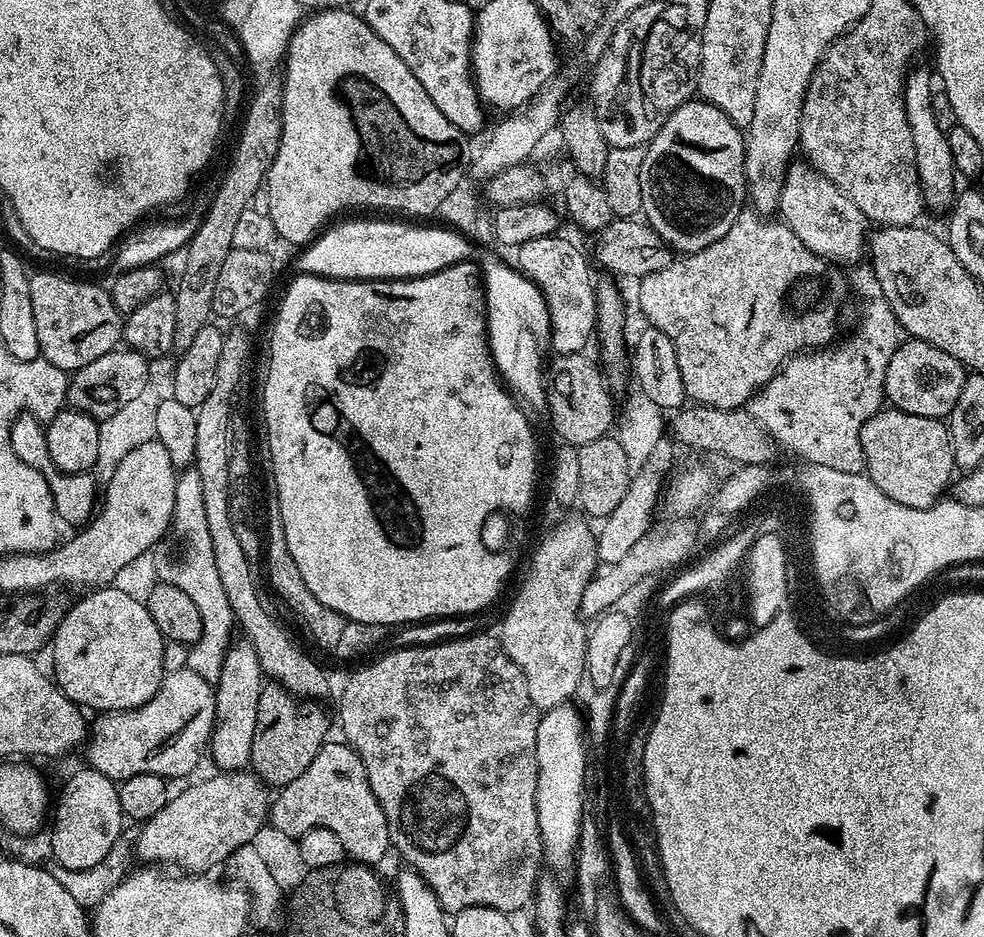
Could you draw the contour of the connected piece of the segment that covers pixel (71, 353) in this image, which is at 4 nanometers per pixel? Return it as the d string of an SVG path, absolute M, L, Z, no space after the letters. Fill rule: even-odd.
M33 271L30 275L30 303L34 305L34 327L38 330L41 357L63 372L71 374L82 366L90 366L94 358L102 358L102 354L113 351L121 343L125 317L114 306L111 291L105 285L103 288L88 280L75 280L60 272Z

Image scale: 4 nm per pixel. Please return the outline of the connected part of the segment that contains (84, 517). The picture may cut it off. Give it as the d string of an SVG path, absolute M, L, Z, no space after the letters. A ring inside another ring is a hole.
M27 414L17 416L10 430L10 446L14 446L14 454L18 454L18 458L22 458L22 462L26 462L26 466L38 469L46 478L46 482L50 486L50 494L54 498L56 519L61 525L84 526L91 521L98 508L97 477L92 472L62 473L56 469L54 462L50 462L50 454L46 450L46 438L41 421Z

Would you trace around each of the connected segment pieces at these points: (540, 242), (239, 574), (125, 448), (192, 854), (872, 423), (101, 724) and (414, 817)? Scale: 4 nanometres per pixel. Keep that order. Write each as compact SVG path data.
M557 234L554 236L547 236L546 238L534 238L530 242L520 245L520 247L515 249L514 252L514 256L516 256L516 261L514 261L514 264L515 267L520 270L520 272L522 272L525 276L531 279L533 283L536 284L538 290L541 291L541 294L545 298L546 306L549 308L550 326L552 327L550 345L551 351L558 356L569 356L575 352L584 352L585 349L587 349L587 344L590 342L593 343L594 333L596 330L596 285L594 283L594 275L592 276L591 270L588 269L587 258L584 257L583 254L571 244L570 241L563 240L562 236L563 235Z
M240 328L227 329L222 342L222 354L218 358L218 370L214 373L214 386L202 406L196 409L196 432L194 458L192 464L198 478L202 478L202 499L206 505L206 523L210 529L210 538L214 544L214 562L218 565L218 578L222 578L222 587L226 589L226 598L230 598L230 610L236 624L242 631L243 639L254 646L258 654L260 671L269 681L275 682L293 696L301 698L324 698L328 692L328 676L303 652L305 649L290 635L286 628L266 614L258 598L254 581L250 576L241 543L235 538L234 525L228 509L228 491L230 490L230 446L231 420L234 412L232 395L236 392L236 383L244 376L244 367L248 364L248 336Z
M173 355L157 357L150 366L146 386L138 394L138 398L131 399L126 405L120 407L110 418L99 423L98 458L96 459L95 471L97 477L107 480L112 477L119 462L142 442L155 440L155 415L161 402L172 399L174 394L174 370L176 359Z
M245 770L243 772L217 771L216 776L209 780L200 780L189 788L184 788L180 793L173 795L154 814L154 818L143 821L140 837L134 840L134 852L152 866L168 866L164 864L177 864L177 869L188 874L208 874L227 862L239 848L247 848L252 840L260 832L260 827L266 824L270 816L270 792L263 780L256 777L255 772Z
M888 406L875 412L866 426L862 426L860 445L866 475L886 498L894 498L894 502L902 502L902 506L929 508L939 504L947 493L944 491L947 488L949 491L953 483L956 459L948 425L943 419L922 418Z
M183 668L165 675L160 689L140 708L131 712L106 712L95 717L90 724L90 735L86 741L88 748L87 767L106 774L106 778L122 781L134 774L158 774L165 778L184 776L196 768L200 755L205 755L208 738L212 734L212 719L216 717L216 694L213 685L202 674Z
M464 636L461 640L448 640L445 644L428 644L425 648L400 648L397 652L388 652L385 656L377 658L373 664L368 664L365 668L360 668L348 680L348 685L344 688L344 693L340 696L340 728L344 731L343 739L362 758L362 766L366 766L366 778L370 778L370 790L374 798L378 798L378 806L382 806L382 814L386 814L386 826L390 830L392 839L391 847L405 860L407 867L413 872L417 872L421 878L434 890L438 902L444 907L445 913L455 914L466 910L470 906L486 906L494 910L502 910L506 913L516 912L520 909L527 909L533 903L534 897L538 891L538 881L541 879L540 868L544 859L544 847L542 838L538 830L538 810L536 809L536 791L538 790L538 754L536 753L536 743L538 742L538 722L542 715L541 709L534 706L530 698L530 690L526 690L526 678L522 670L514 661L504 653L504 648L500 645L499 639L492 636Z

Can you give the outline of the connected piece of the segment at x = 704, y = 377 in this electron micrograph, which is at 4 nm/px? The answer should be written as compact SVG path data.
M748 206L738 214L734 226L730 226L730 230L726 234L722 234L722 238L718 238L718 242L710 242L710 246L706 246L702 250L673 259L672 264L666 266L666 270L658 270L654 274L640 277L642 314L645 315L651 327L662 330L662 334L666 334L666 338L670 338L670 342L674 342L674 350L678 354L678 370L682 370L684 394L689 401L695 402L697 405L728 411L743 409L748 401L766 386L766 382L770 382L770 378L774 378L774 374L780 371L782 365L791 356L797 355L805 349L823 349L837 339L836 323L839 322L840 311L843 310L844 303L848 300L848 280L836 268L840 269L833 266L827 258L814 254L814 250L806 247L798 238L798 234L794 234L794 230L790 230L787 224L779 219L769 218Z

